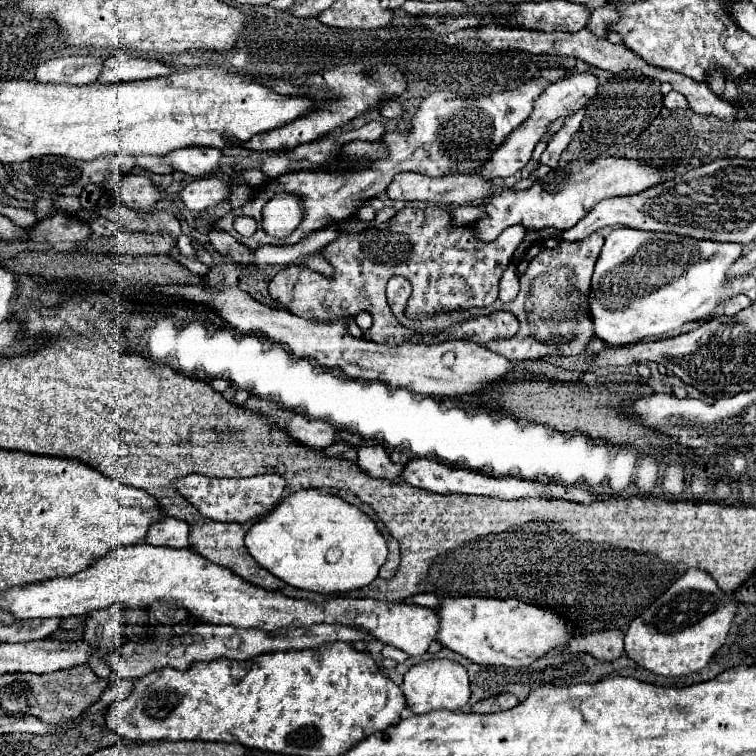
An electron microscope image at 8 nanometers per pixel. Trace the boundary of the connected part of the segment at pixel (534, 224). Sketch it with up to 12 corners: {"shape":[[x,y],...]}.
{"shape":[[598,157],[534,187],[498,187],[472,223],[494,241],[518,223],[574,227],[594,203],[658,185],[672,169]]}

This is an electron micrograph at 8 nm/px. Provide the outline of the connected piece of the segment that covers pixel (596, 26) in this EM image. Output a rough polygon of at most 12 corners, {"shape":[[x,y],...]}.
{"shape":[[612,7],[590,15],[588,31],[606,37],[608,25],[618,19]]}

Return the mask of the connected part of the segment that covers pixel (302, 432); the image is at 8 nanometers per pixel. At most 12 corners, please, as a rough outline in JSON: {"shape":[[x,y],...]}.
{"shape":[[294,415],[288,433],[308,447],[326,449],[340,429],[322,419]]}

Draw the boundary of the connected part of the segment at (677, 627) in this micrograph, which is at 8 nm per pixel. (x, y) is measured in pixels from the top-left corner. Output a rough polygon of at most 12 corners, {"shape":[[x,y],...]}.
{"shape":[[688,569],[630,623],[624,649],[656,675],[700,671],[734,597]]}

